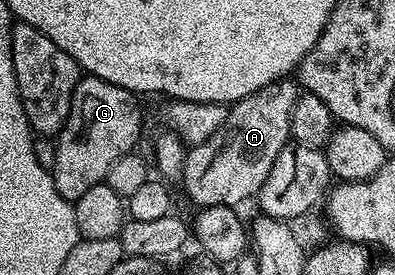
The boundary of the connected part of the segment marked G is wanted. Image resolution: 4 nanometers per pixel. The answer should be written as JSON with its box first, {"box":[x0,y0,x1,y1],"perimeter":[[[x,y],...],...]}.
{"box":[51,75,141,202],"perimeter":[[[85,75],[77,82],[71,99],[71,111],[61,132],[55,137],[57,150],[51,170],[55,187],[59,187],[59,195],[63,195],[63,199],[77,202],[84,193],[91,191],[91,187],[104,182],[107,171],[111,171],[111,163],[115,163],[115,159],[138,148],[137,140],[141,137],[141,109],[137,106],[137,101],[138,98],[129,89],[119,87],[115,83],[107,83],[98,77]]]}

